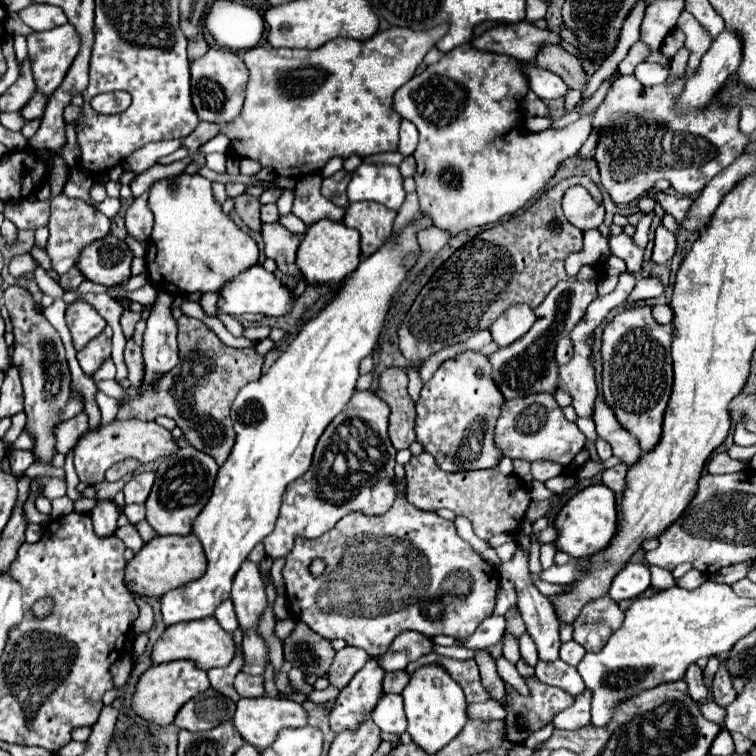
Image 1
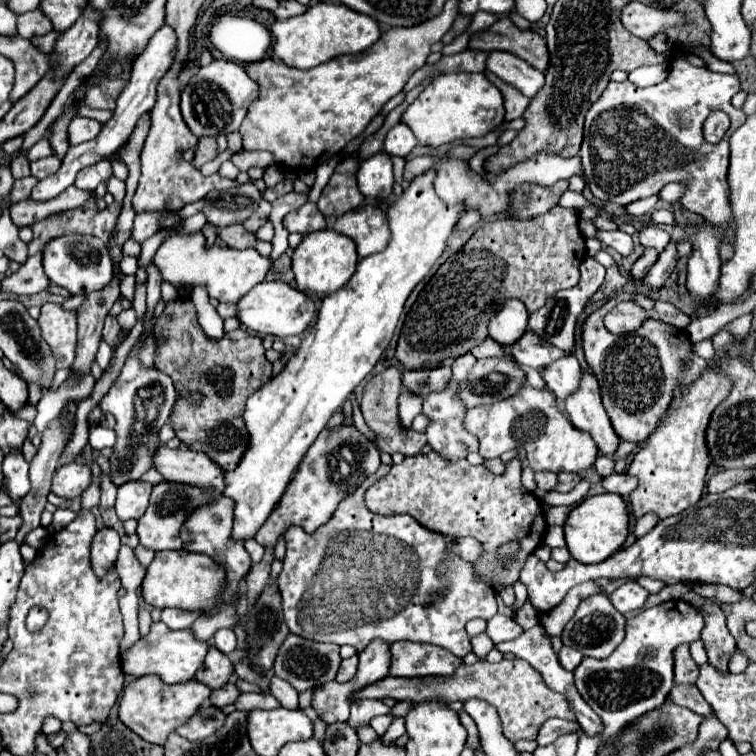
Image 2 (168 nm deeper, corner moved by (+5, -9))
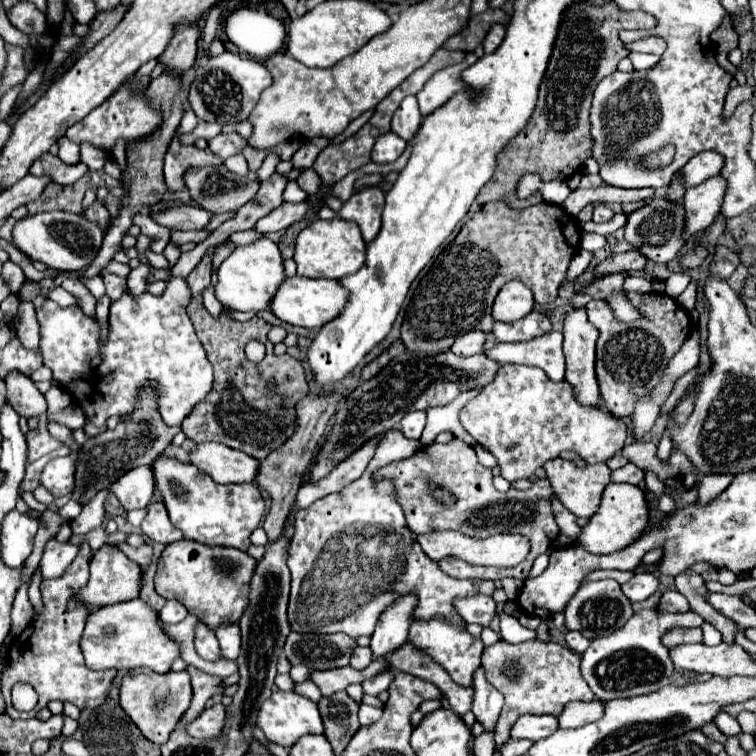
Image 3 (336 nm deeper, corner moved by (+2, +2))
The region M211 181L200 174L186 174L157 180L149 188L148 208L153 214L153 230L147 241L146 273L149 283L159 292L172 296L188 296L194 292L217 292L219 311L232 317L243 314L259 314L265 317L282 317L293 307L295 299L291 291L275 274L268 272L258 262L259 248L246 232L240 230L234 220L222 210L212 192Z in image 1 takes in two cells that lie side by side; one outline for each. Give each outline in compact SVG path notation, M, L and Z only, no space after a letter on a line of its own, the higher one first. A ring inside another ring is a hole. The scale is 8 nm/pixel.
M186 172L157 180L149 188L153 230L144 260L149 283L159 292L175 297L194 292L218 293L226 281L259 262L256 242L223 212L212 191L210 180Z
M259 263L245 268L241 274L226 281L217 294L219 296L217 299L219 311L239 318L246 313L265 317L282 317L291 310L295 302L291 291L282 284L282 281Z

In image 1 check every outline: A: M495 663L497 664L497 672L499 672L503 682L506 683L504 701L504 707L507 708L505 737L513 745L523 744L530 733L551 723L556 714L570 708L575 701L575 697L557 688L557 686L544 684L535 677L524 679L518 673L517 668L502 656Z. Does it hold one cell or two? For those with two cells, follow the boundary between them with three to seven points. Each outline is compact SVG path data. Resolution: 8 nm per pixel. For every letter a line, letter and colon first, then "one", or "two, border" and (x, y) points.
A: two, border (525, 679), (530, 692), (527, 697), (506, 684)

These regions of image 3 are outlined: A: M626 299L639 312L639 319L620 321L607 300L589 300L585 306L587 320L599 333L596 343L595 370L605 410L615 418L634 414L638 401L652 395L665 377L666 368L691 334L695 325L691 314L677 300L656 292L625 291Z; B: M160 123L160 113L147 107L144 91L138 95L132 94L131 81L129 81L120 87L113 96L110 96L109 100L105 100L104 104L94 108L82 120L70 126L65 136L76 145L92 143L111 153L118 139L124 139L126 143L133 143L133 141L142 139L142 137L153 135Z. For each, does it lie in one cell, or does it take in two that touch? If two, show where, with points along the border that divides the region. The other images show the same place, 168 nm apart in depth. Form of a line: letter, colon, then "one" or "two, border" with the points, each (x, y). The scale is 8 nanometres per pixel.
A: one
B: one

